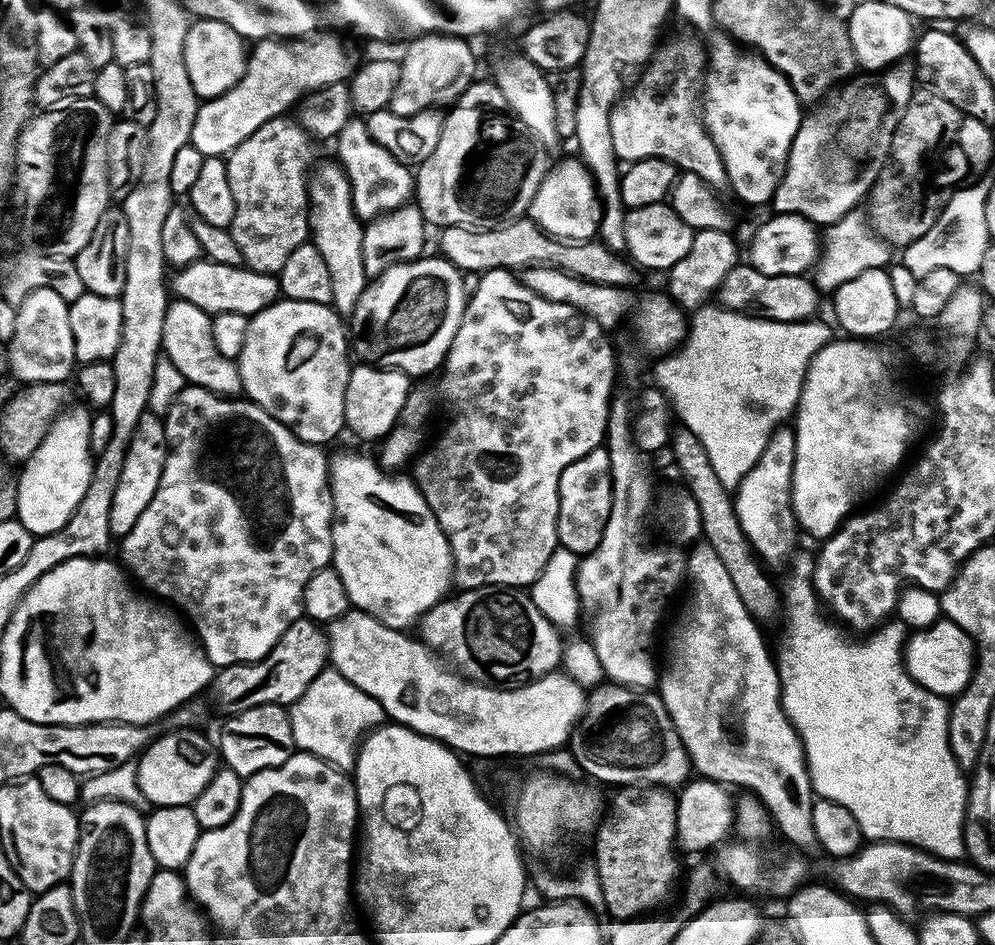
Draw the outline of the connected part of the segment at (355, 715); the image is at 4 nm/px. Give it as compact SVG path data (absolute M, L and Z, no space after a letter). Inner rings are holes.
M331 666L323 668L318 678L306 686L296 703L291 705L288 718L293 728L293 742L299 751L317 756L341 770L355 765L362 737L381 727L386 720L384 707L373 696L358 690L358 686L351 684Z

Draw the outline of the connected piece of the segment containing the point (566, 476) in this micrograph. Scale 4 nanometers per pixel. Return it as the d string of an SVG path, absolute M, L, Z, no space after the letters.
M604 446L590 450L585 456L570 462L560 471L560 481L556 484L556 539L561 549L575 554L587 554L595 551L610 516L611 496L610 454Z

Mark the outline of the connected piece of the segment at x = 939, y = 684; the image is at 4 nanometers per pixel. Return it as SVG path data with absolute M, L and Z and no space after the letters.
M947 618L939 619L933 622L931 626L917 629L911 634L913 635L909 640L907 637L902 650L905 668L910 676L918 681L924 689L928 689L932 693L938 693L939 696L950 698L960 695L971 680L974 671L976 644L972 637L968 636L956 623Z

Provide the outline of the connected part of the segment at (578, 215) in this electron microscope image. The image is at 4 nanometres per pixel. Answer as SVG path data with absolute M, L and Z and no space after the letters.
M580 158L560 160L547 169L541 185L533 194L527 215L546 234L557 240L585 242L597 233L602 205L591 173Z

